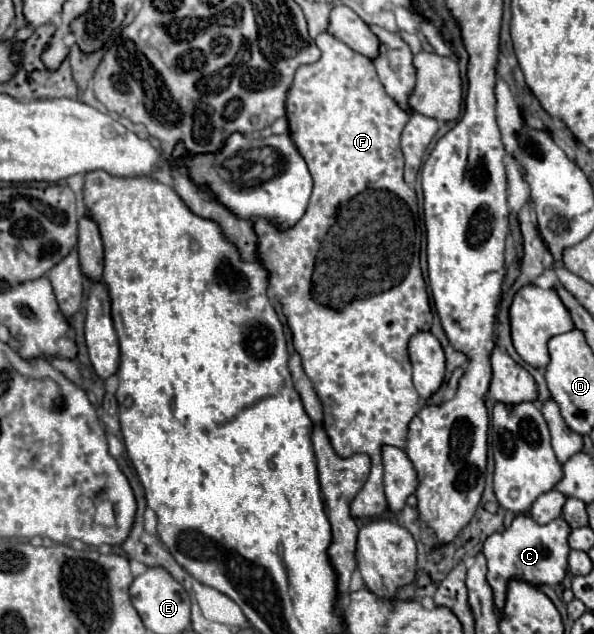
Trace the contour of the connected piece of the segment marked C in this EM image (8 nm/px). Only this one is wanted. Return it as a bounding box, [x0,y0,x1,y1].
[483,515,571,609]

